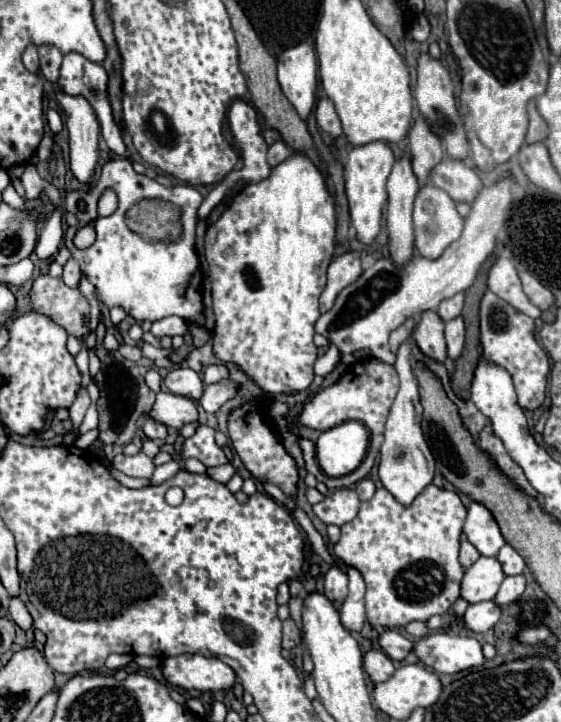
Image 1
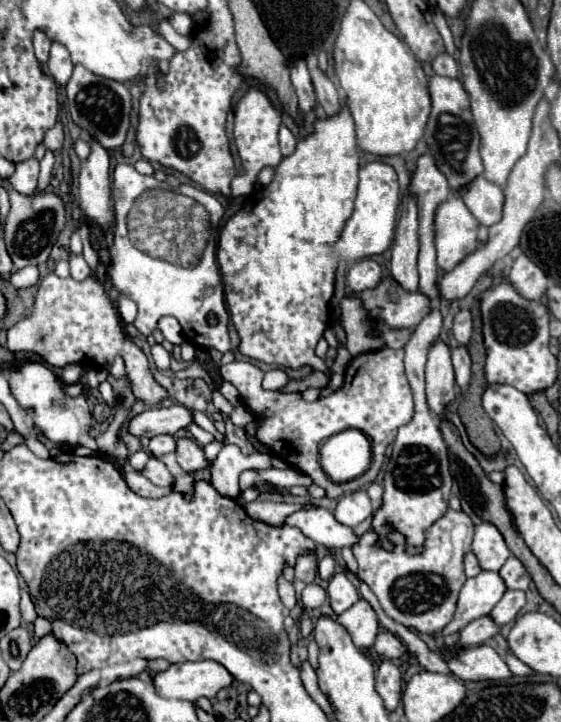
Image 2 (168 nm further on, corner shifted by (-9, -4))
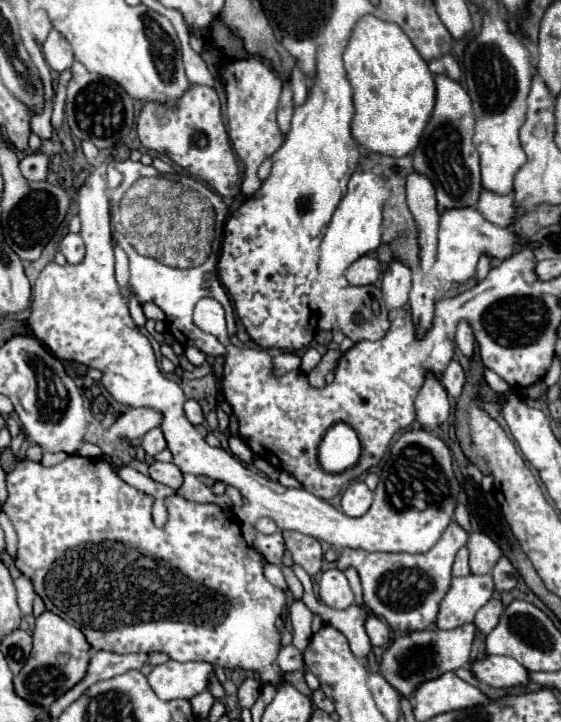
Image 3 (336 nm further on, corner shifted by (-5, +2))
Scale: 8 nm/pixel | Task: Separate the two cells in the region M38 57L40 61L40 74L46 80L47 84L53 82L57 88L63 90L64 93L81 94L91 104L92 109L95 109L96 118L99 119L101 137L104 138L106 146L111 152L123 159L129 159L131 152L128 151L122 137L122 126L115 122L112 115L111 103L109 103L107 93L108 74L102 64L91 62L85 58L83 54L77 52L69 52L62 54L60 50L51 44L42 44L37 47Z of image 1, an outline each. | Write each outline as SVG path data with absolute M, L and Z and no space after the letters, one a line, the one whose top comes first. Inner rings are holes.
M42 44L42 46L37 47L37 51L40 61L40 74L47 84L50 85L50 82L53 82L53 85L56 85L64 55L51 44Z
M69 52L64 54L61 64L60 76L58 78L57 88L63 90L64 93L81 94L91 104L92 109L95 109L96 118L99 119L101 137L104 138L106 146L110 148L111 152L123 159L129 159L131 152L128 151L127 146L124 144L122 137L122 126L115 122L112 115L111 103L109 103L107 93L108 74L103 68L102 64L91 62L85 58L83 54L77 52Z

